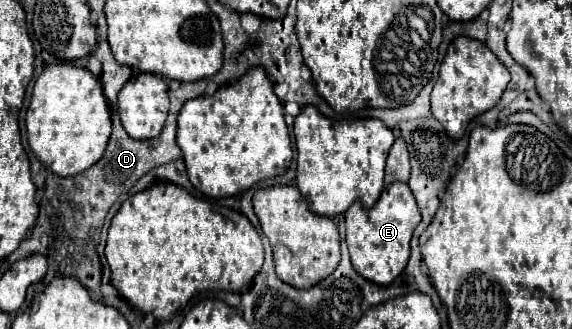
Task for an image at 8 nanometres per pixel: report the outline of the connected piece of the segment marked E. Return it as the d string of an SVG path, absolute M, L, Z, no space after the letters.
M392 183L384 187L380 199L372 209L362 209L354 203L346 211L346 243L350 249L350 259L354 269L372 283L388 285L392 283L406 267L410 257L410 239L420 223L420 209L412 191L406 183Z

